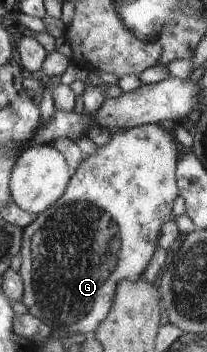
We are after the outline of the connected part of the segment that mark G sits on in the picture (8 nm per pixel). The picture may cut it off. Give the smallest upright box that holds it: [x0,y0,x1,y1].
[19,124,182,335]

